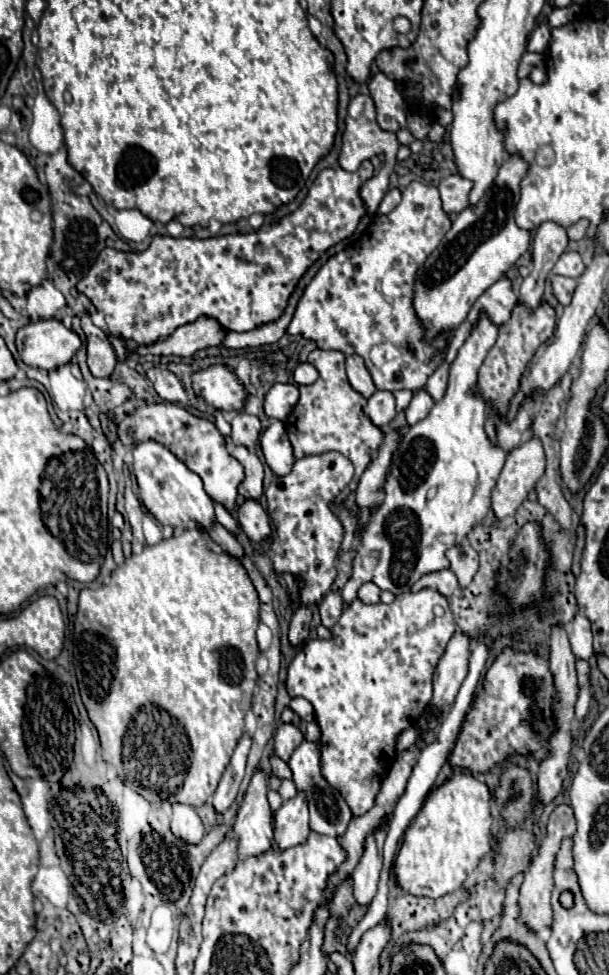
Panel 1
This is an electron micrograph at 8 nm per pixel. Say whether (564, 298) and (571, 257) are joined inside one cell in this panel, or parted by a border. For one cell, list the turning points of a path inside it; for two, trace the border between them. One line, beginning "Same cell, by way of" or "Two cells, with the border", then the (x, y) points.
Two cells, with the border (553, 274), (568, 276), (577, 280)

